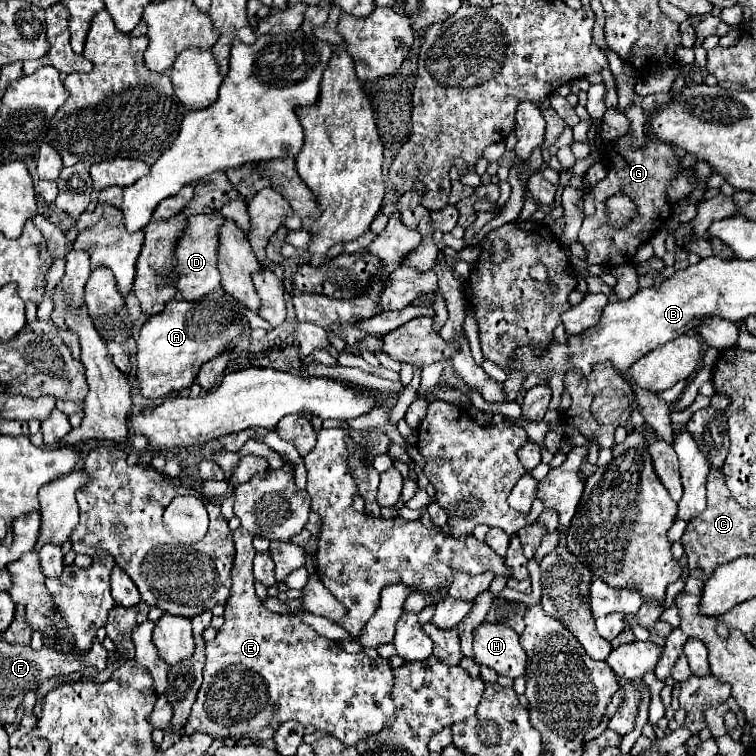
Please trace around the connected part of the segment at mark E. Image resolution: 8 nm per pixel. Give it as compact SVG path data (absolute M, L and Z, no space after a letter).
M239 527L233 531L233 539L237 553L231 569L231 595L223 615L225 623L217 637L211 643L205 643L203 685L185 723L185 733L207 733L213 739L247 737L251 741L263 741L273 739L277 727L283 721L295 719L301 725L313 725L315 729L327 731L329 735L343 741L343 745L357 745L361 739L367 739L379 733L385 725L391 725L395 719L391 701L393 669L389 667L387 659L371 659L365 653L345 653L339 643L319 635L313 627L301 623L299 617L267 611L253 587L255 577L251 573L251 561L257 553L251 543L253 537L243 527Z

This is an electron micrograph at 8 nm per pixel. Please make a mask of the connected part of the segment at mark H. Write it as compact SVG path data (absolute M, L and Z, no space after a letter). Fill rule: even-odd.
M483 623L473 631L473 661L511 679L525 675L527 669L527 657L519 645L519 635L511 627L499 623Z

